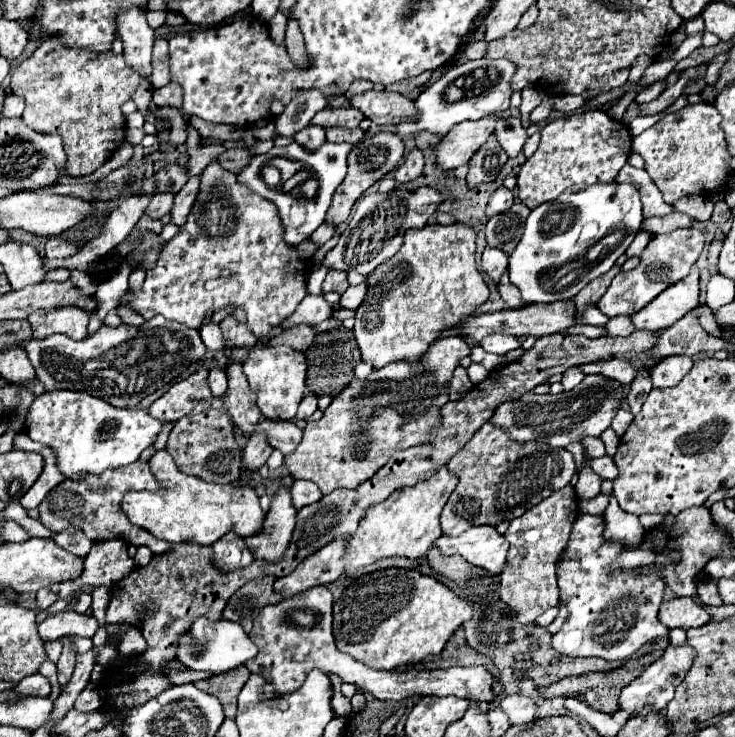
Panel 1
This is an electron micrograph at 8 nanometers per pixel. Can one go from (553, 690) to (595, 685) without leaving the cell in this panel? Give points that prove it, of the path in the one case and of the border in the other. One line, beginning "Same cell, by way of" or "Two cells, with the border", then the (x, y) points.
Same cell, by way of (574, 687)

